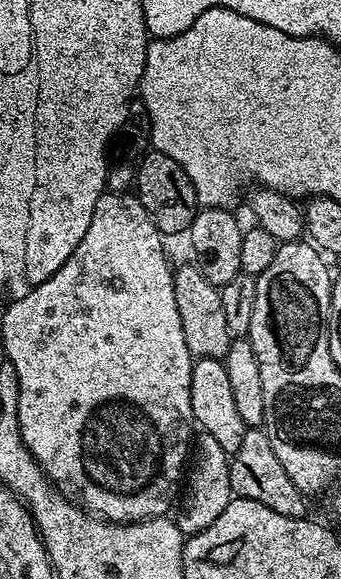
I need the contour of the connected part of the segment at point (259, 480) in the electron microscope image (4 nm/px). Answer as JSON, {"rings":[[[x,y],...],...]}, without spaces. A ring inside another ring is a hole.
{"rings":[[[247,428],[246,434],[240,439],[240,451],[232,454],[229,460],[231,491],[234,497],[243,497],[244,499],[252,499],[256,503],[264,503],[264,507],[272,507],[272,511],[276,511],[276,515],[284,515],[285,517],[307,516],[307,498],[296,487],[296,483],[292,483],[292,479],[288,479],[288,471],[284,471],[280,459],[276,459],[276,451],[272,451],[272,443],[268,439],[265,428]]]}

